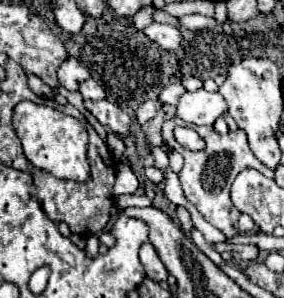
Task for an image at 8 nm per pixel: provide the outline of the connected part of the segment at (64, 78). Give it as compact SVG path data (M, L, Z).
M68 57L58 69L58 81L68 91L78 91L78 85L86 79L90 79L88 69L84 65L80 65L74 57Z

